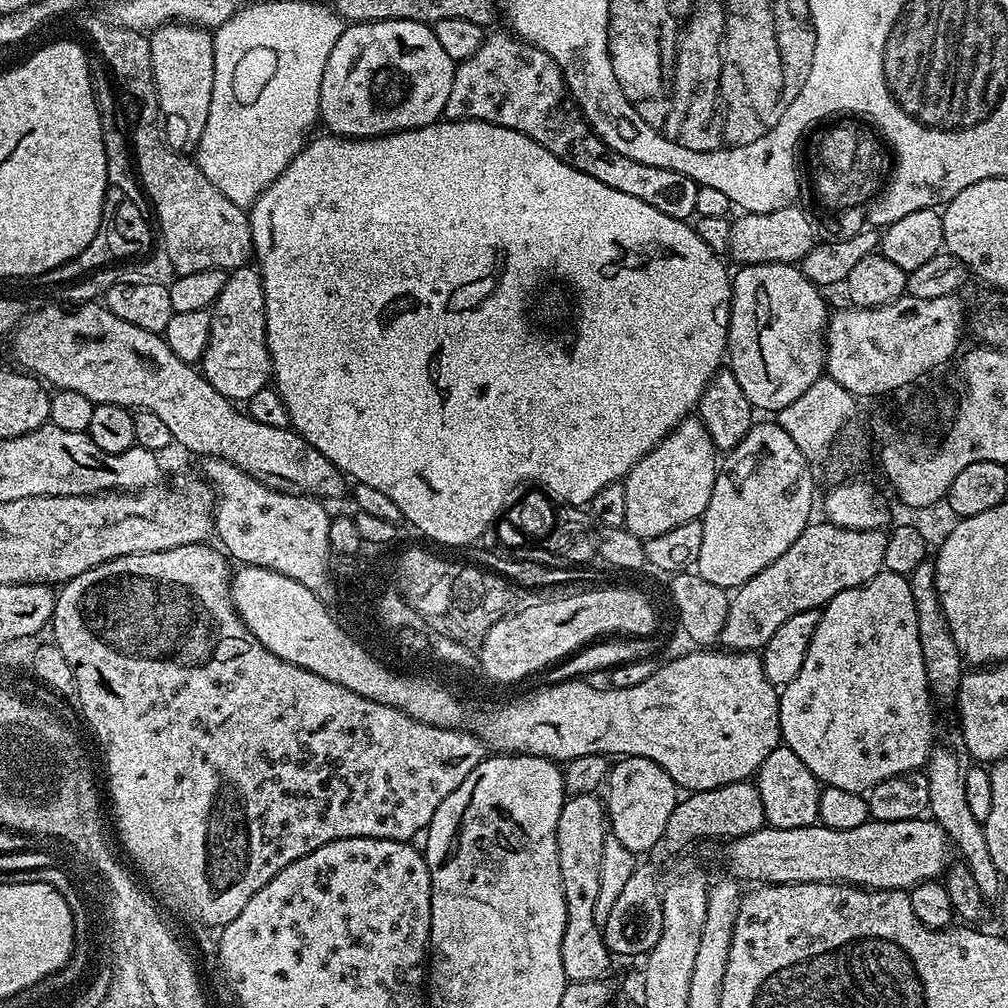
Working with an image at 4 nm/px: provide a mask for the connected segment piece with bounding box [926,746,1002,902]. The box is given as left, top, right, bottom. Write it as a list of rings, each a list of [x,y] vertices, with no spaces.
[[[936,746],[928,756],[926,765],[926,775],[930,786],[928,812],[931,819],[944,827],[944,832],[954,845],[955,851],[956,848],[960,851],[959,859],[968,865],[970,874],[974,878],[974,882],[978,882],[978,890],[982,890],[985,900],[996,902],[1002,896],[1000,893],[1002,877],[990,858],[990,850],[986,850],[983,823],[978,818],[974,818],[970,806],[966,803],[966,774],[970,764],[965,753],[959,747],[957,748]]]

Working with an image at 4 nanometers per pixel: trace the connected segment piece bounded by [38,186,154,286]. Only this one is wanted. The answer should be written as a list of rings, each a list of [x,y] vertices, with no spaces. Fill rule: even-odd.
[[[109,186],[104,195],[98,234],[94,234],[90,246],[86,246],[86,250],[82,250],[82,254],[78,254],[70,262],[66,262],[49,272],[43,272],[38,277],[39,283],[64,286],[73,280],[87,277],[92,274],[95,268],[100,268],[103,264],[110,263],[111,260],[125,259],[124,261],[127,261],[129,258],[136,258],[147,253],[154,244],[152,241],[152,236],[154,240],[154,228],[150,220],[150,225],[148,225],[148,220],[144,215],[146,215],[145,209],[134,206],[133,200],[123,190]],[[127,256],[132,257],[127,258]]]

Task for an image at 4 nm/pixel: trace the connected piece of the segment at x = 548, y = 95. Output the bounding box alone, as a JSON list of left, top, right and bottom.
[443,32,698,220]

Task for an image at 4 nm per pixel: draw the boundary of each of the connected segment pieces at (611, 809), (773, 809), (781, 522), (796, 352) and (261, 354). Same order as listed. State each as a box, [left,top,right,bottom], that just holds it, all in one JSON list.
[[606,756,678,853],[754,746,821,830],[695,423,813,590],[726,264,830,414],[202,266,272,402]]

